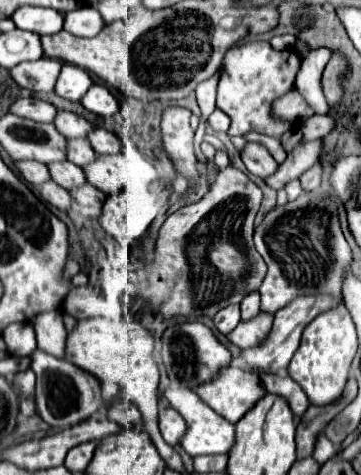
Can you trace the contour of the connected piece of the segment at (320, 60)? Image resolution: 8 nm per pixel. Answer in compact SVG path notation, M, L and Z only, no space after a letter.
M327 49L311 51L301 61L301 67L299 67L297 77L295 77L295 87L299 89L299 93L307 99L307 103L311 103L311 107L319 115L325 115L329 109L327 99L323 95L323 85L321 85L321 75L323 75L327 61L329 61Z

